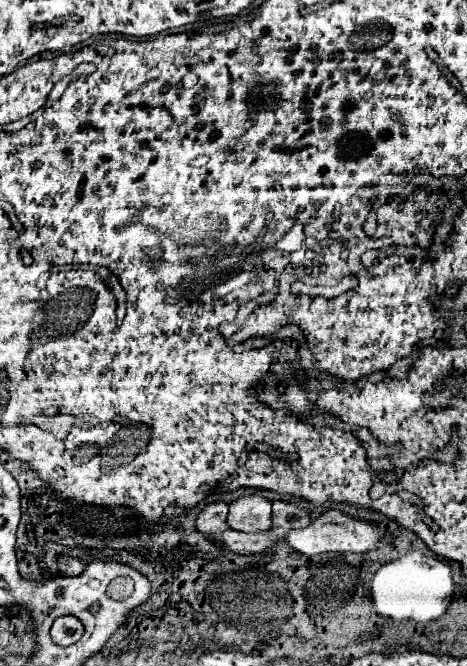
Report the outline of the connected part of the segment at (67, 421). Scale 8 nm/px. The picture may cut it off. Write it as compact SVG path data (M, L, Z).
M57 414L55 416L35 416L31 422L39 428L50 432L57 439L64 440L71 428L74 426L74 417L64 414Z

